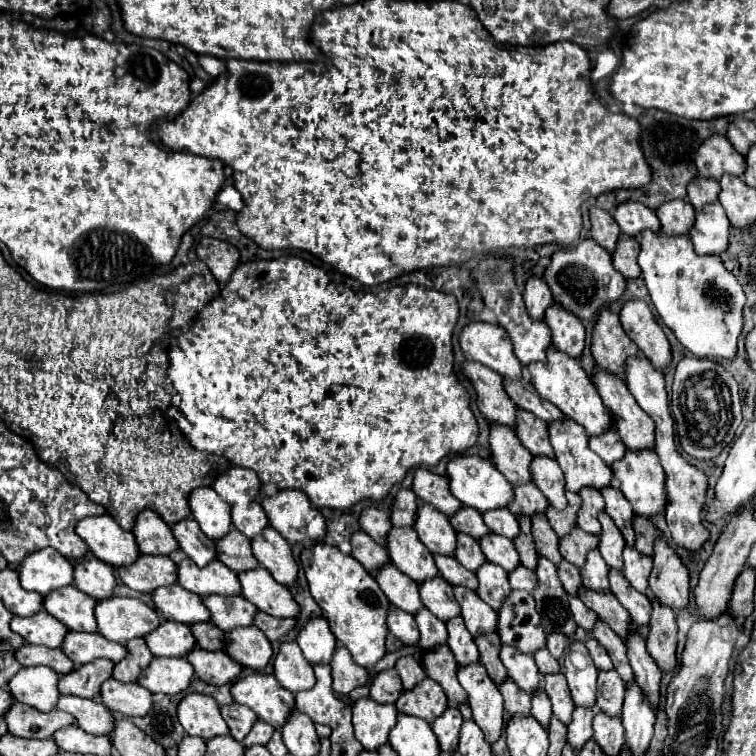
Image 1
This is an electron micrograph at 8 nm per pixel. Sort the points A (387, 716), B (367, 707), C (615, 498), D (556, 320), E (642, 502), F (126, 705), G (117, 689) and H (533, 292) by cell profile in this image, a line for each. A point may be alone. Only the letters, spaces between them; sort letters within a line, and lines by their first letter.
A B
C
D
E
F G
H

